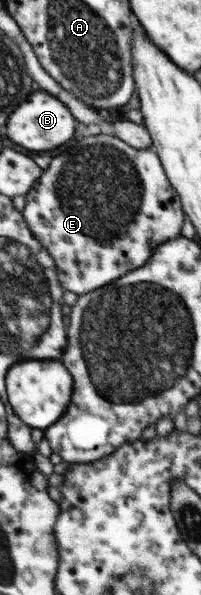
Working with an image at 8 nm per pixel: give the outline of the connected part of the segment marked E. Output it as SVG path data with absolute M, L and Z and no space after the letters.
M103 132L100 135L84 137L74 147L70 147L68 151L64 151L60 157L54 157L48 168L43 170L42 175L34 182L30 191L26 193L25 208L21 213L33 236L41 243L41 247L54 259L60 285L65 291L72 291L72 293L76 293L78 296L104 287L107 283L126 275L129 271L139 269L142 265L146 265L150 261L154 249L160 244L181 236L181 227L185 222L185 213L181 199L179 198L178 192L172 187L168 176L165 174L163 165L155 150L152 147L136 149L116 136L104 134Z

